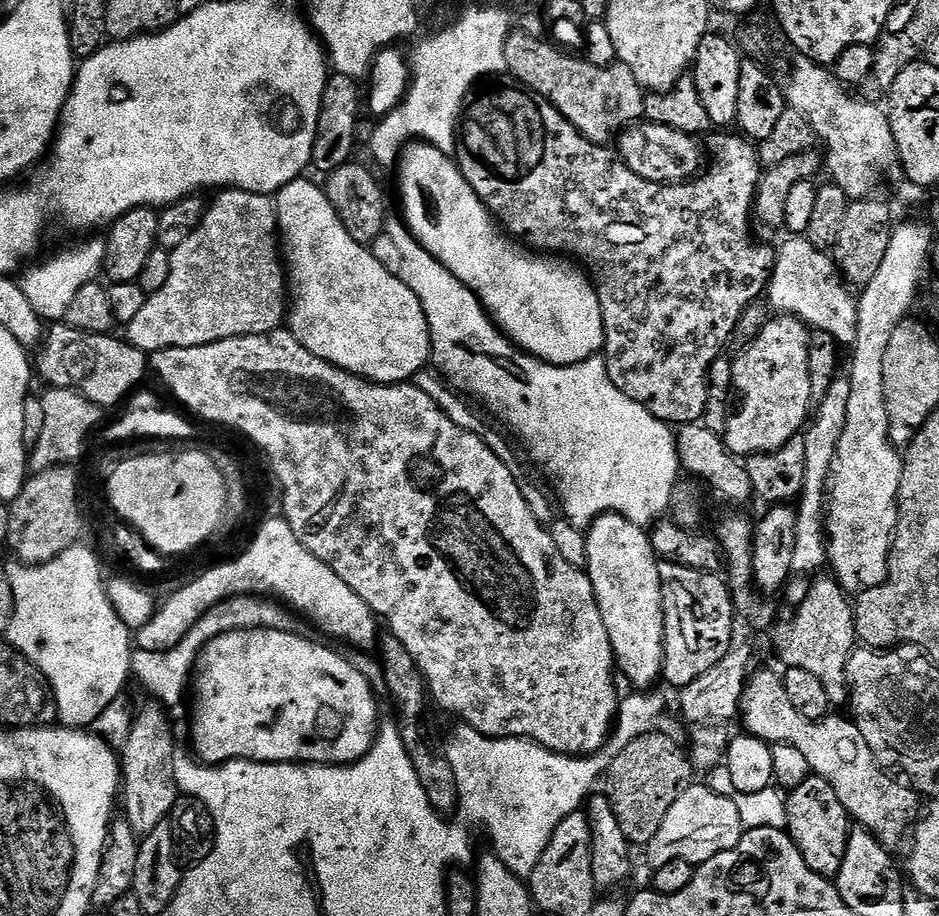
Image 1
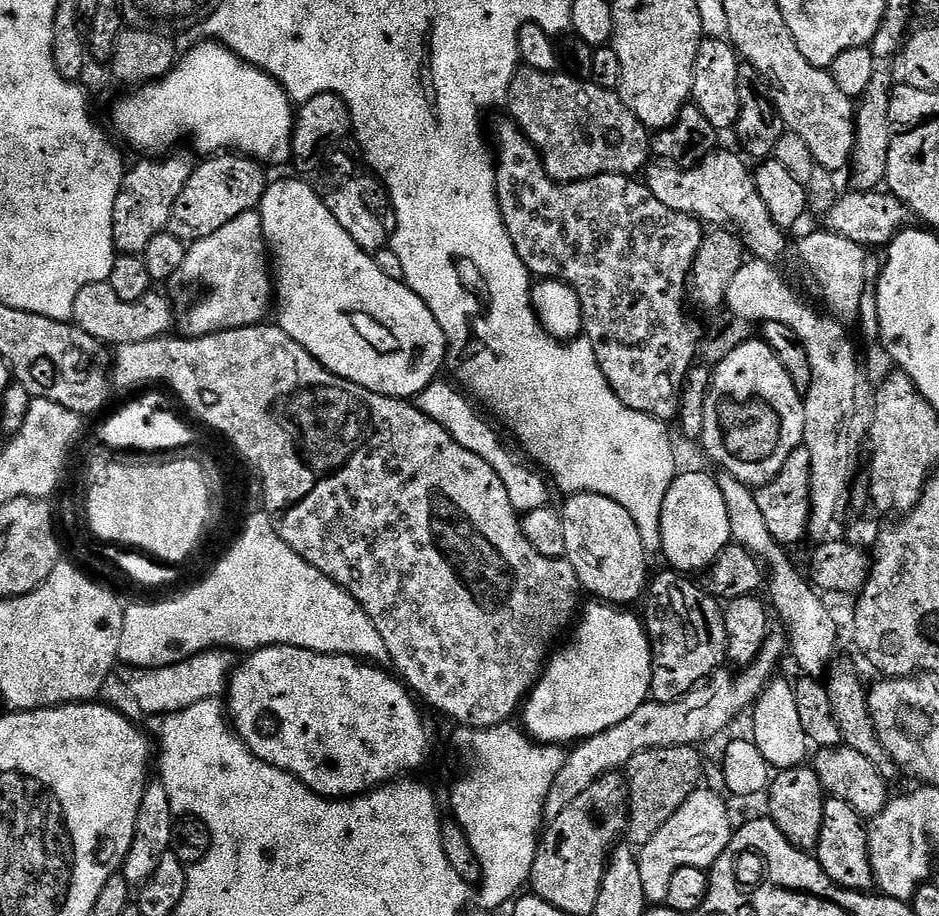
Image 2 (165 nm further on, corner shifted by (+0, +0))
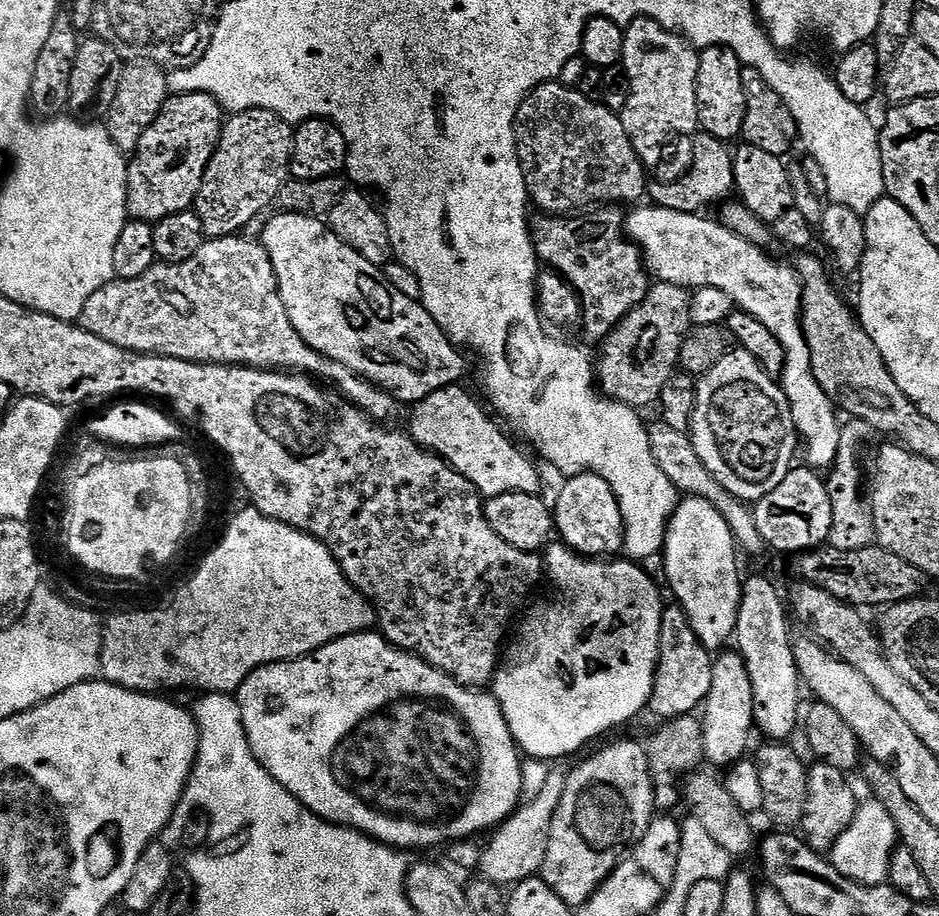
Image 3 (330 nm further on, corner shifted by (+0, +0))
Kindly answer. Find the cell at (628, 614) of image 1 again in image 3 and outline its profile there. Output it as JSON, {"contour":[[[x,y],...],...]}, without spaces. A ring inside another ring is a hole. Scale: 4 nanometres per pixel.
{"contour":[[[593,472],[570,476],[563,481],[554,500],[554,528],[559,539],[585,558],[616,558],[625,551],[624,519],[610,482]]]}

